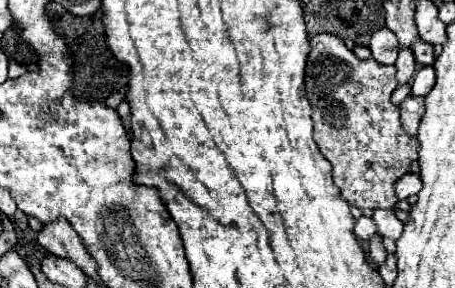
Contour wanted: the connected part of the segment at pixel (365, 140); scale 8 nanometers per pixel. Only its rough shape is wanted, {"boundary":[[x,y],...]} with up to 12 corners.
{"boundary":[[311,37],[313,139],[341,197],[393,207],[419,141],[393,65]]}

